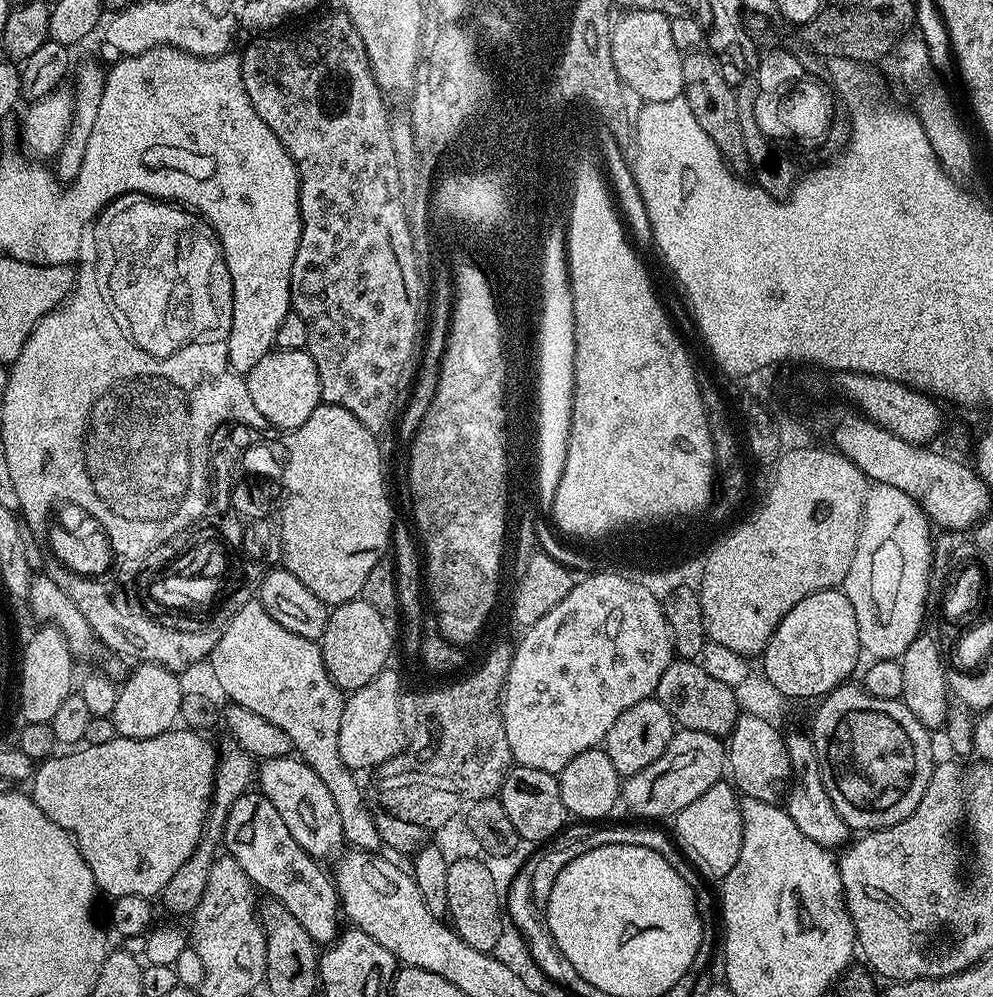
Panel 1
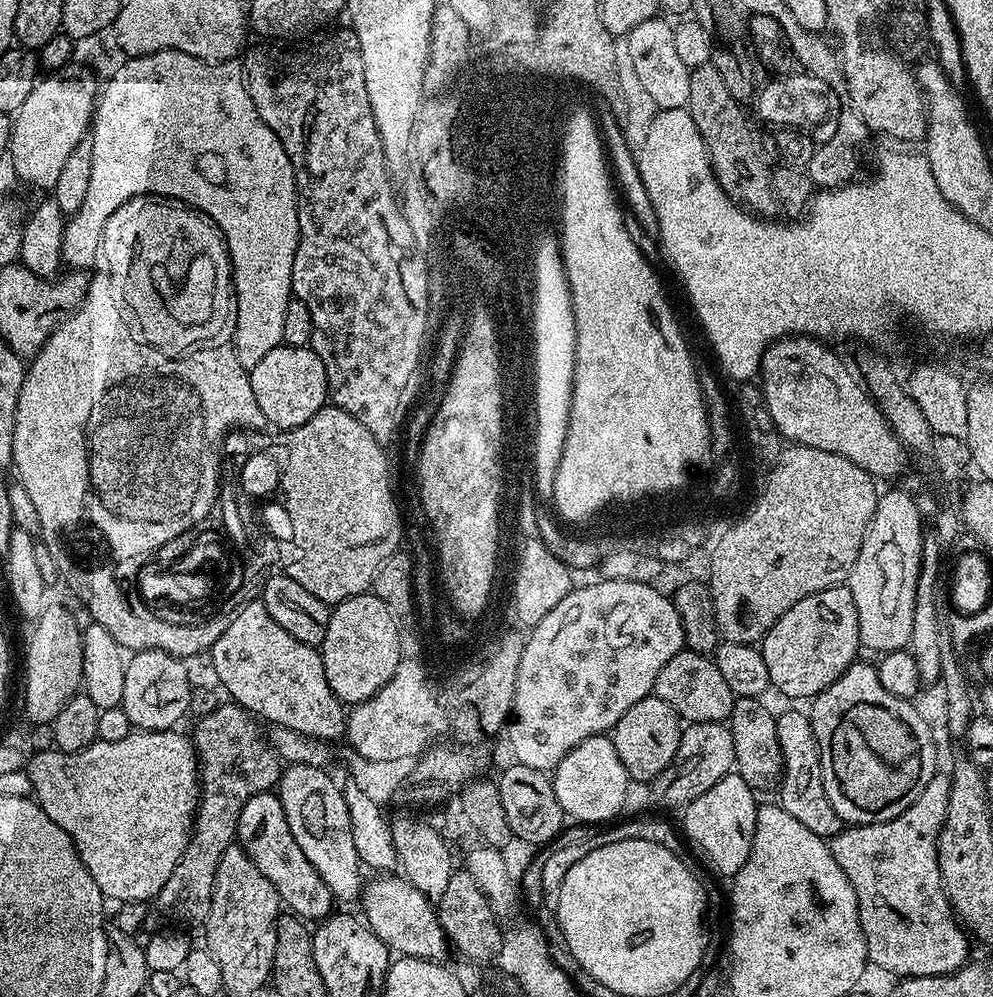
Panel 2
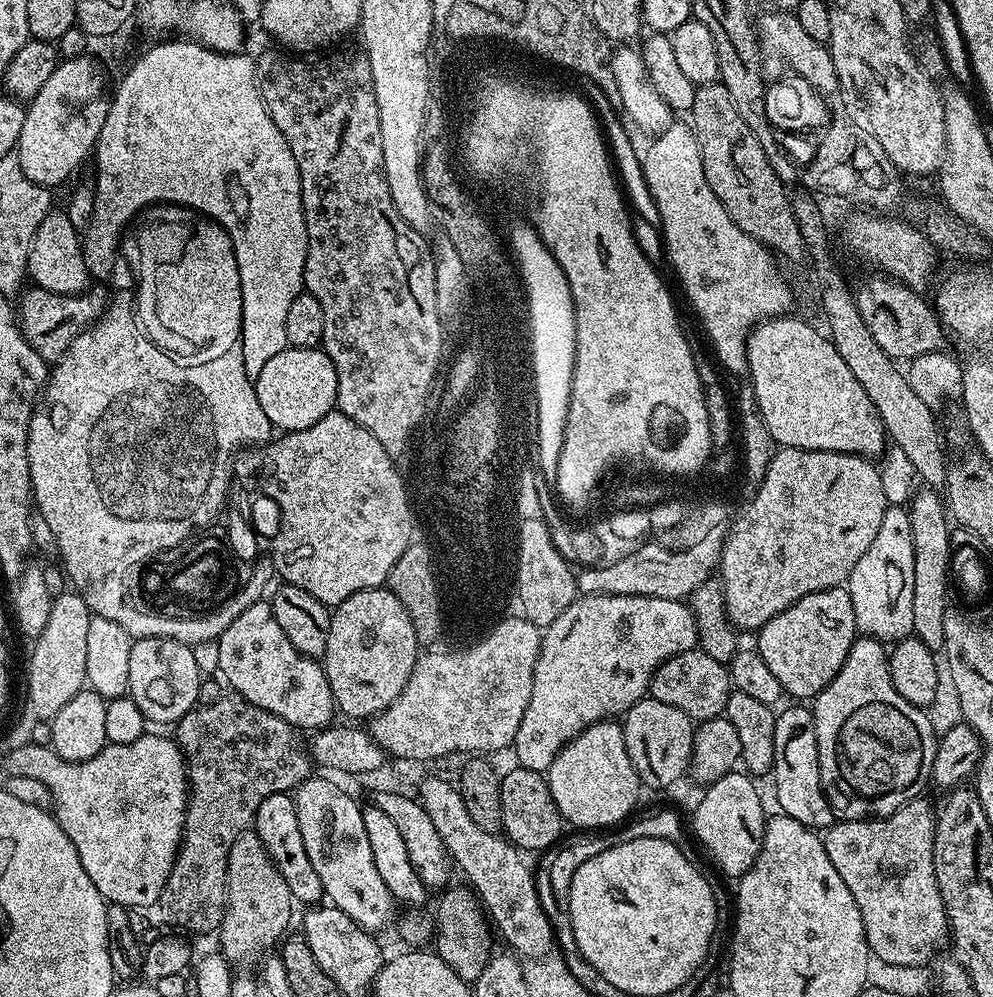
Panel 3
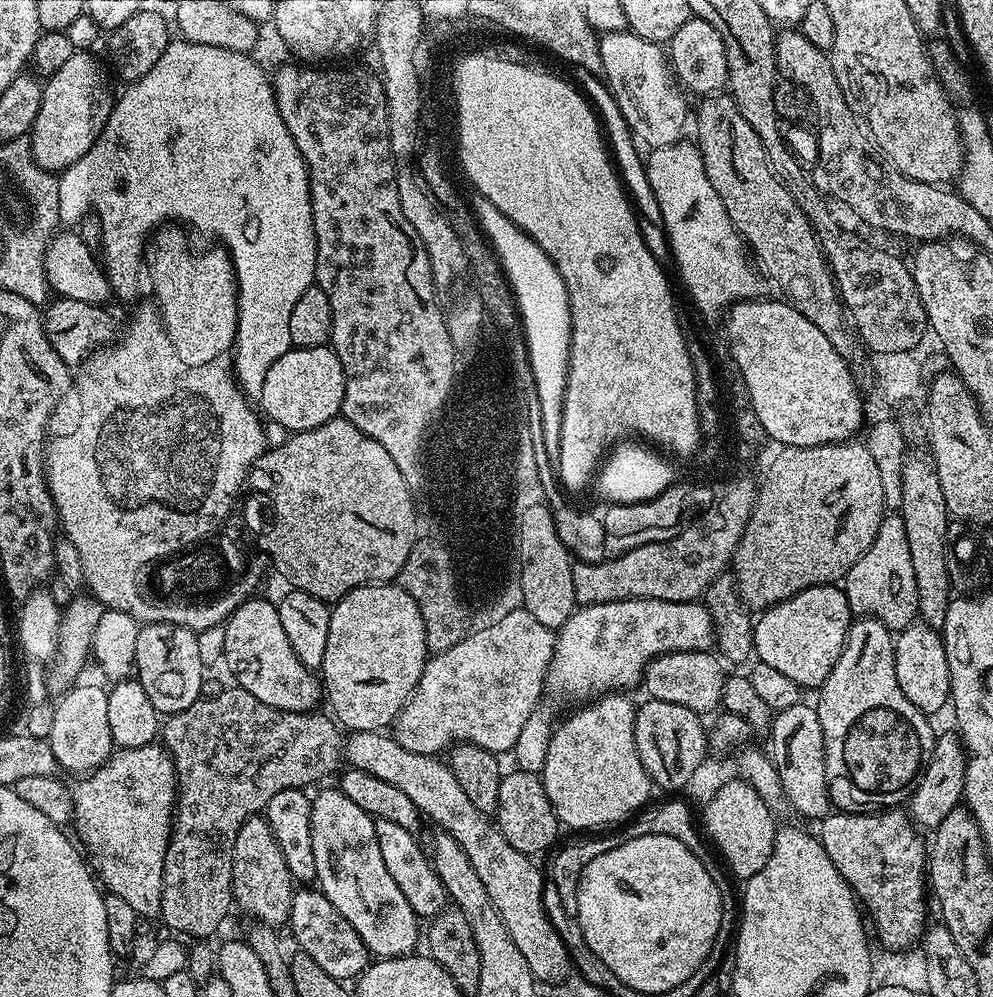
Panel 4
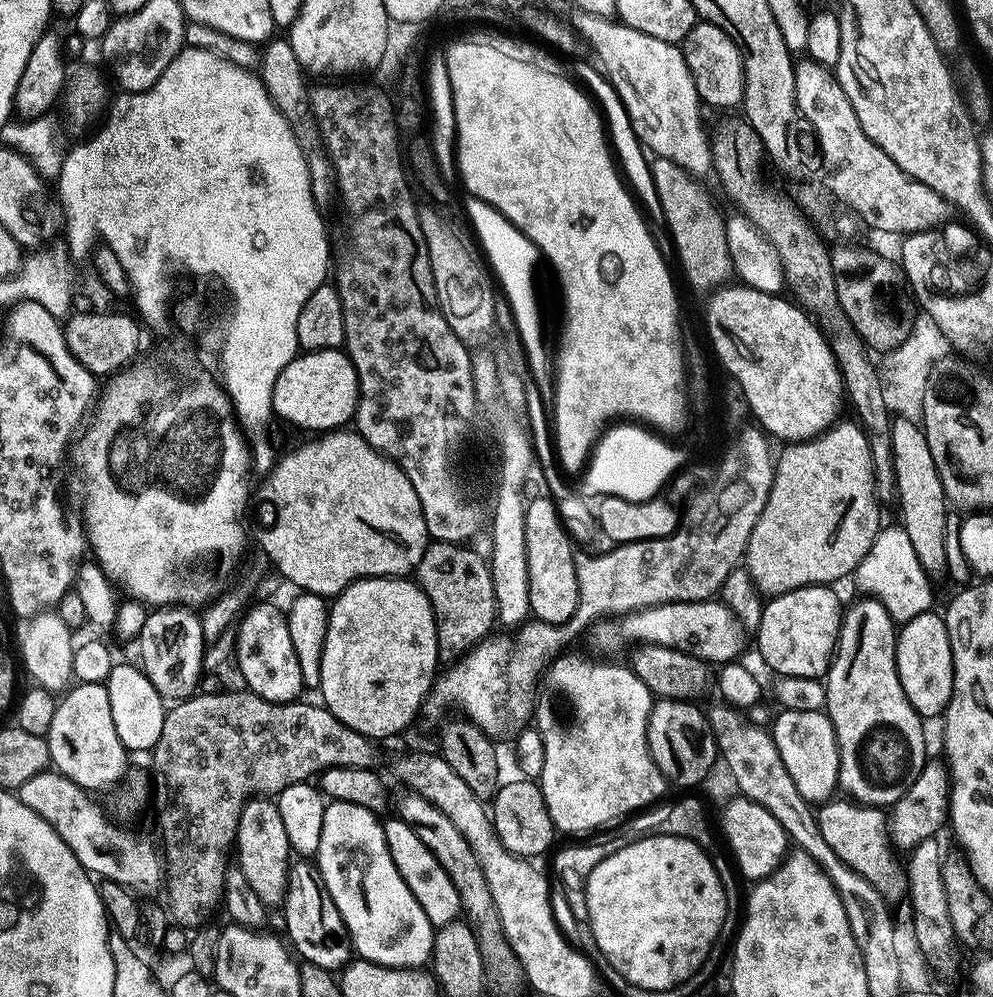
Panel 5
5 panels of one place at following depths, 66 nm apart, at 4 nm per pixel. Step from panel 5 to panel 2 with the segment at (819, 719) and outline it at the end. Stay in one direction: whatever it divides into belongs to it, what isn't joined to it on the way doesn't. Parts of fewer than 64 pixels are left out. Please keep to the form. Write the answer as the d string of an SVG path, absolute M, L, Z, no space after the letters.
M807 711L779 713L776 716L776 729L778 730L778 746L784 763L784 774L778 781L780 807L786 810L786 814L798 818L802 826L814 830L814 834L825 838L837 836L842 830L842 821L834 810L834 806L830 806L826 798L824 779L820 769L820 751L818 742L814 738L809 713Z

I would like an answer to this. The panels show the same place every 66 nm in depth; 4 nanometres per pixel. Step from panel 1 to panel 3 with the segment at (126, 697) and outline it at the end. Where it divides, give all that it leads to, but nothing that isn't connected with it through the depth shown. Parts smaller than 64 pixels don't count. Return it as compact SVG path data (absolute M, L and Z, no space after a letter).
M146 638L132 642L128 669L128 694L133 699L147 721L175 724L197 705L198 686L202 679L202 670L195 660L193 647L174 642L166 638Z

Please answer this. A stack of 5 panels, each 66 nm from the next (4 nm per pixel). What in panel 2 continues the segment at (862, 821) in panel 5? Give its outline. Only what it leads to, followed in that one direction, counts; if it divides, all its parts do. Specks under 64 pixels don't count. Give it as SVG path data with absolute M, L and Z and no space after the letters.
M947 775L932 776L922 794L918 794L915 802L902 810L898 818L877 824L848 826L830 840L834 858L838 866L842 866L842 874L850 878L850 886L854 886L854 894L858 898L858 914L862 934L866 938L868 959L897 978L947 976L949 972L964 967L969 959L970 937L952 912L948 895L940 882L940 867L936 861L936 839L944 825L949 787Z

